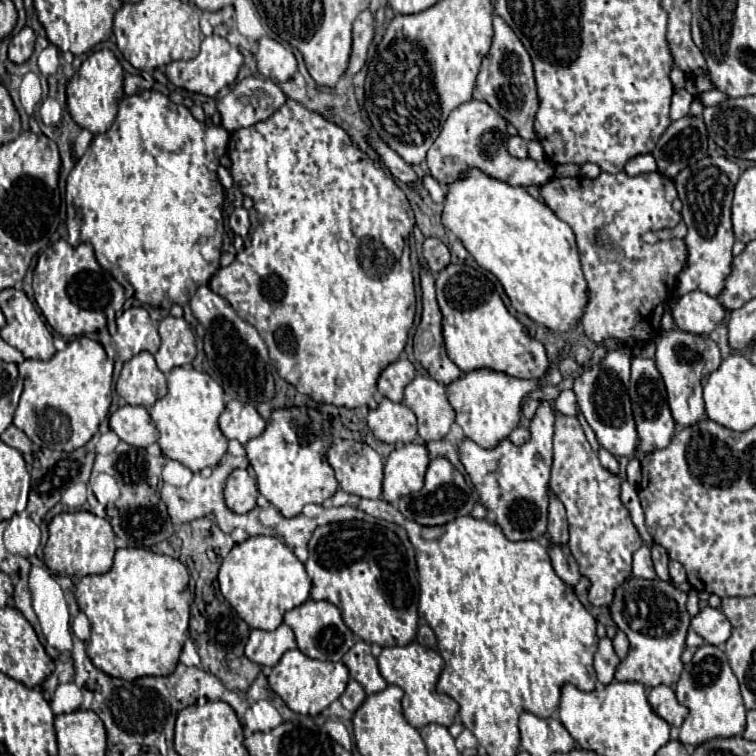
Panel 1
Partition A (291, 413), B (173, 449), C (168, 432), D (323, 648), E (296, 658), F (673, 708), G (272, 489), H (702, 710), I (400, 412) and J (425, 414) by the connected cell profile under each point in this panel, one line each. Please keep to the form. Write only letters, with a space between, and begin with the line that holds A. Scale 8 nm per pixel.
A G
B C
D
E
F
H
I
J

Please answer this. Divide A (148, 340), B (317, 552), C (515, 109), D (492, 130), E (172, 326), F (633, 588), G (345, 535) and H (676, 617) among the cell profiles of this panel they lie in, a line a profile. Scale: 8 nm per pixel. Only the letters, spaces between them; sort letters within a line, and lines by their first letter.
A
B G
C
D
E
F H

